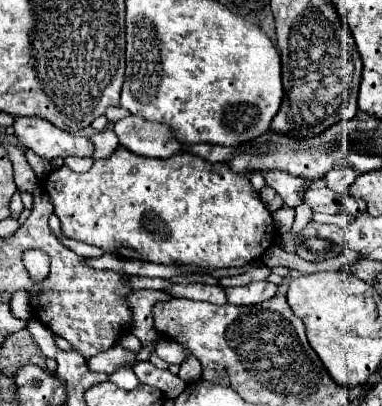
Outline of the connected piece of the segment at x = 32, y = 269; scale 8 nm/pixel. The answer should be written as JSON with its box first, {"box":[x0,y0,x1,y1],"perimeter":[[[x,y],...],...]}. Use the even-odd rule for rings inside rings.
{"box":[23,251,49,281],"perimeter":[[[27,251],[23,255],[23,263],[35,281],[41,281],[49,273],[49,259],[43,251]]]}

